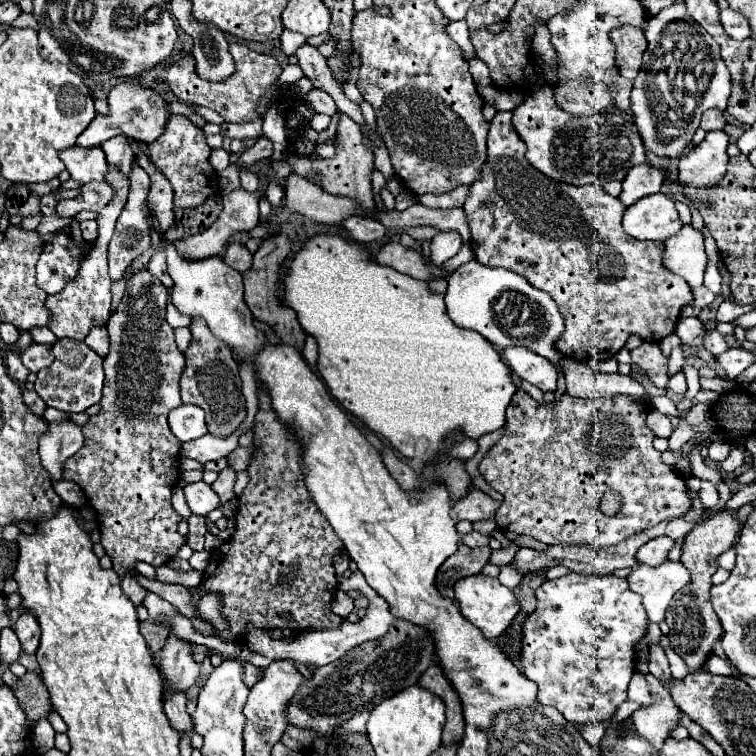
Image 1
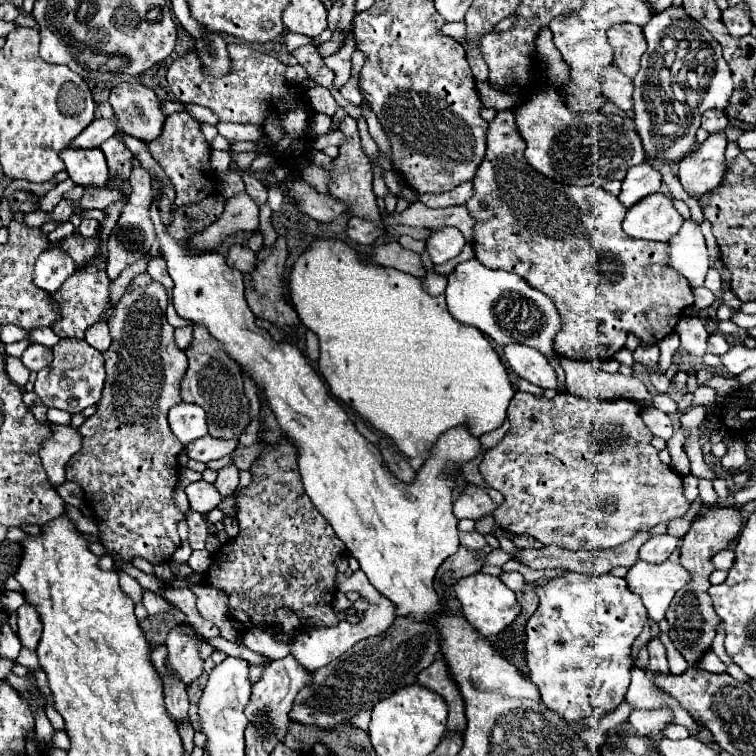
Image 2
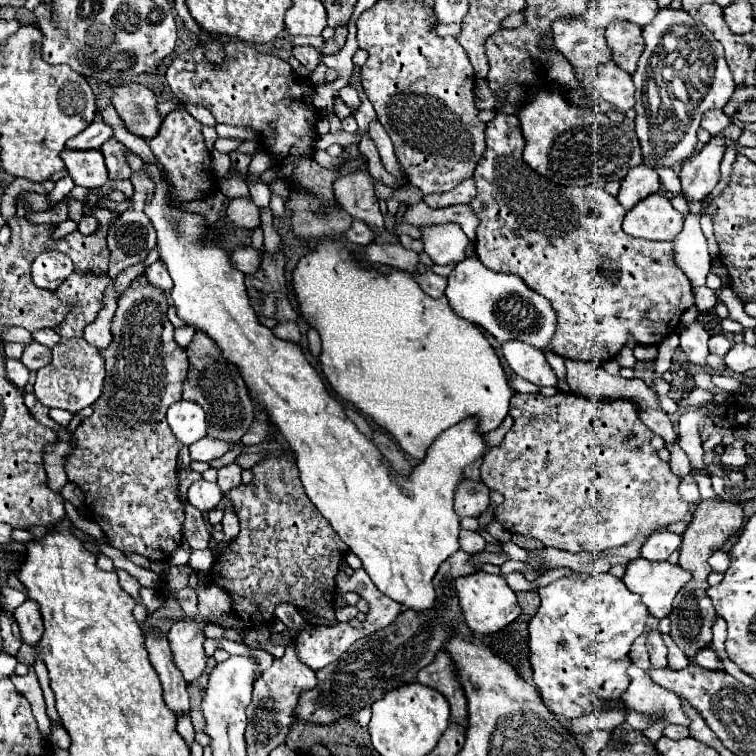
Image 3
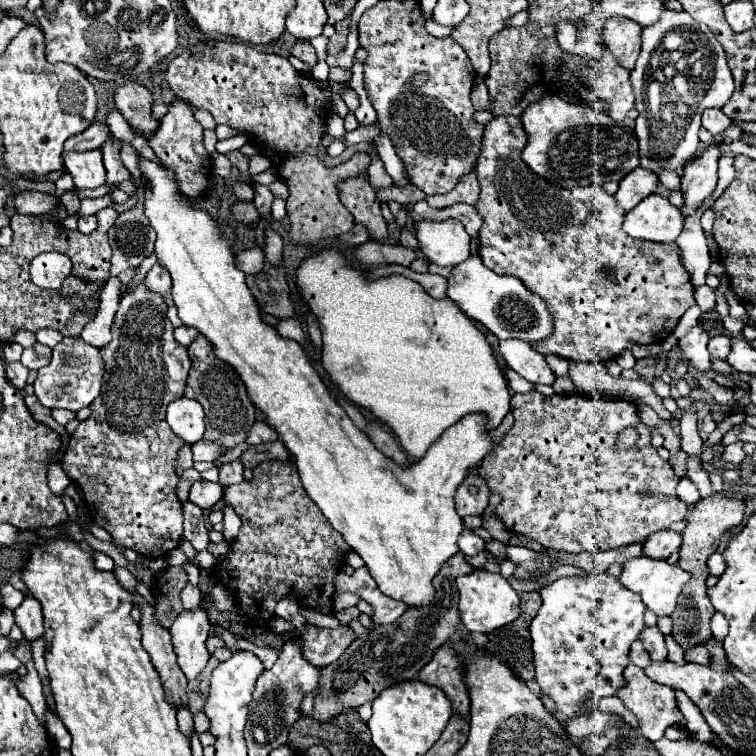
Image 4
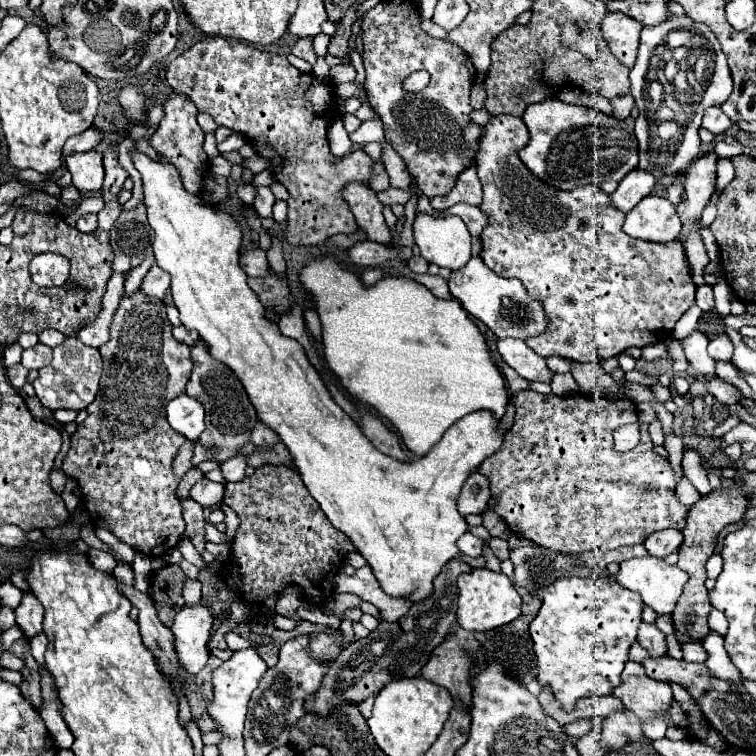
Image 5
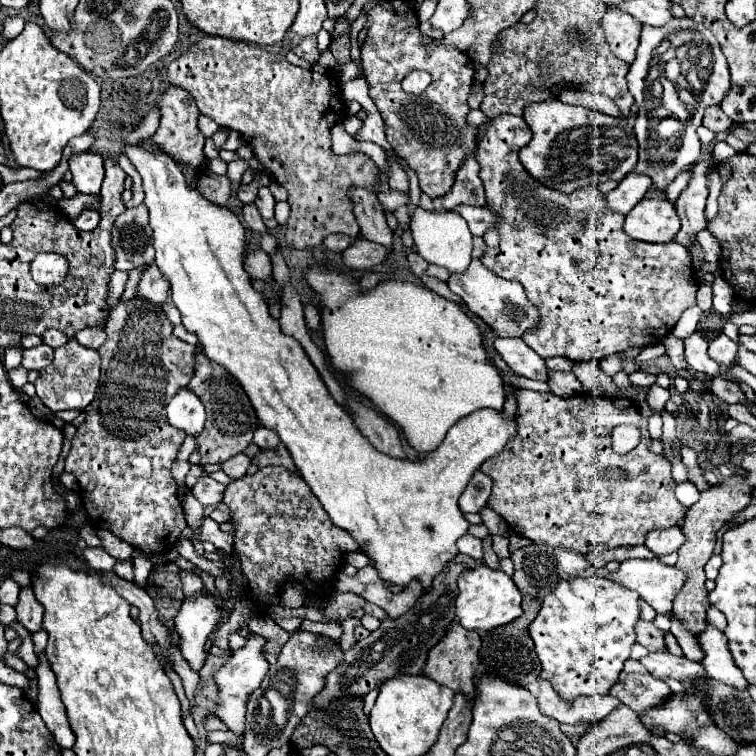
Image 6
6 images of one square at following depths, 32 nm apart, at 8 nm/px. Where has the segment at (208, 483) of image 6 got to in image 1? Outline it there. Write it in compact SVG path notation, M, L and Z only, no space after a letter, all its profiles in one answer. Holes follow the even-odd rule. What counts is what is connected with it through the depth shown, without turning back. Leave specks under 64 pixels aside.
M194 482L184 486L184 496L192 514L206 516L214 508L218 508L216 494L212 494L212 486L208 486L206 482Z

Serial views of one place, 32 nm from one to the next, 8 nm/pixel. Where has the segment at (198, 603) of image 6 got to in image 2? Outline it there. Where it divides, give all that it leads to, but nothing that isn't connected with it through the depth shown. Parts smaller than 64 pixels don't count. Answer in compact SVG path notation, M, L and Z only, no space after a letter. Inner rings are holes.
M174 628L166 638L166 668L170 674L176 674L184 686L190 686L202 674L204 662L198 658L198 646L200 642L192 634L180 632L180 628Z

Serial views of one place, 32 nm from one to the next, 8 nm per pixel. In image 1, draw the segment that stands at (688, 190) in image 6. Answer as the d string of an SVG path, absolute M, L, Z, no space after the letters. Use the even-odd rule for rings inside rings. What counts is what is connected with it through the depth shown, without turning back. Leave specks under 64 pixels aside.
M724 130L708 132L698 148L692 148L686 156L680 158L680 182L692 188L706 188L708 184L716 184L716 180L720 180L720 176L726 172L728 144L730 138Z

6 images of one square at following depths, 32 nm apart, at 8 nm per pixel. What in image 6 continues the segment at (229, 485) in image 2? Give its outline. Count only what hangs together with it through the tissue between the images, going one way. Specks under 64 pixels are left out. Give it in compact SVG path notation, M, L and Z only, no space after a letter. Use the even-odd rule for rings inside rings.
M236 454L236 456L232 456L230 460L226 460L226 462L222 464L222 470L224 470L224 474L230 476L232 480L238 480L238 478L246 476L248 466L250 466L250 458L248 458L246 454Z

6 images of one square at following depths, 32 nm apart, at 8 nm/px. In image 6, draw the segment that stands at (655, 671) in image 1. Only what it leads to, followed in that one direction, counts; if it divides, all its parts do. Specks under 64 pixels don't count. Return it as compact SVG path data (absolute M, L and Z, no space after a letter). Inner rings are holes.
M640 620L638 626L636 626L636 636L638 636L638 642L648 648L650 652L658 652L658 650L664 650L664 632L658 630L652 622L644 622Z

